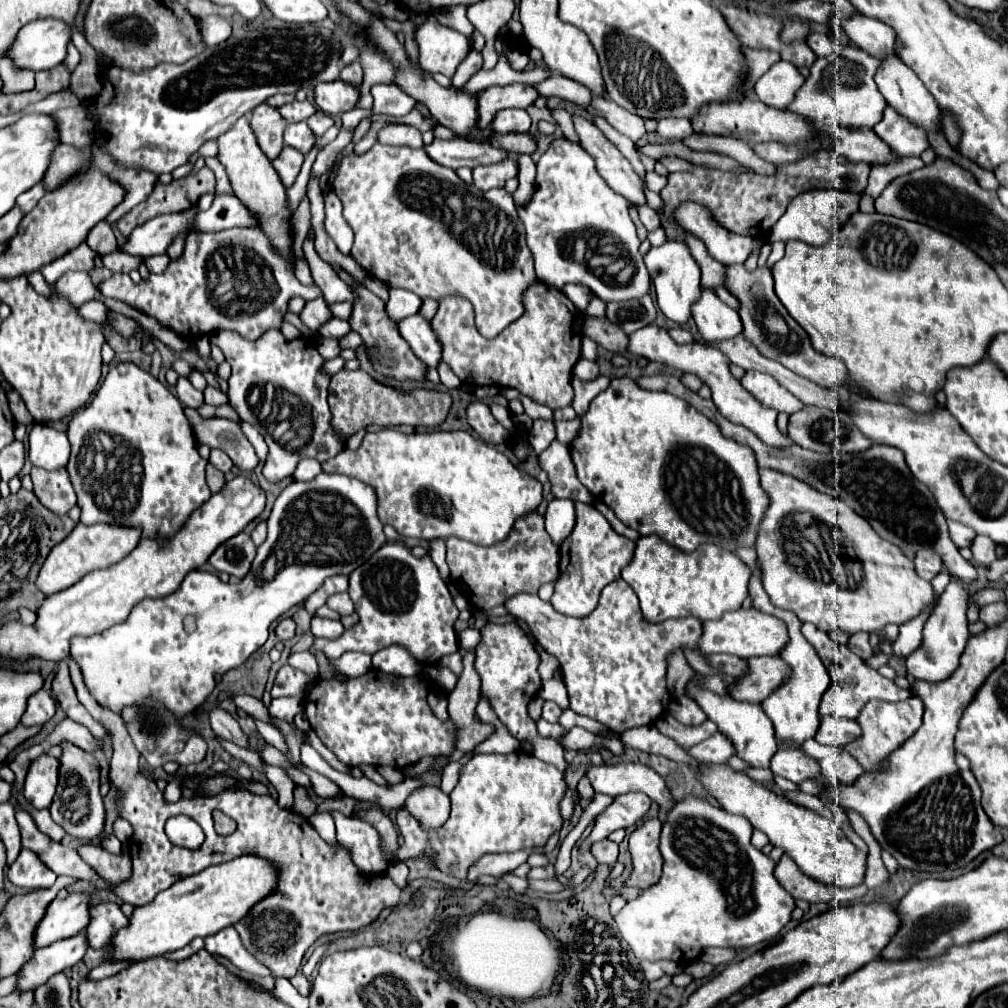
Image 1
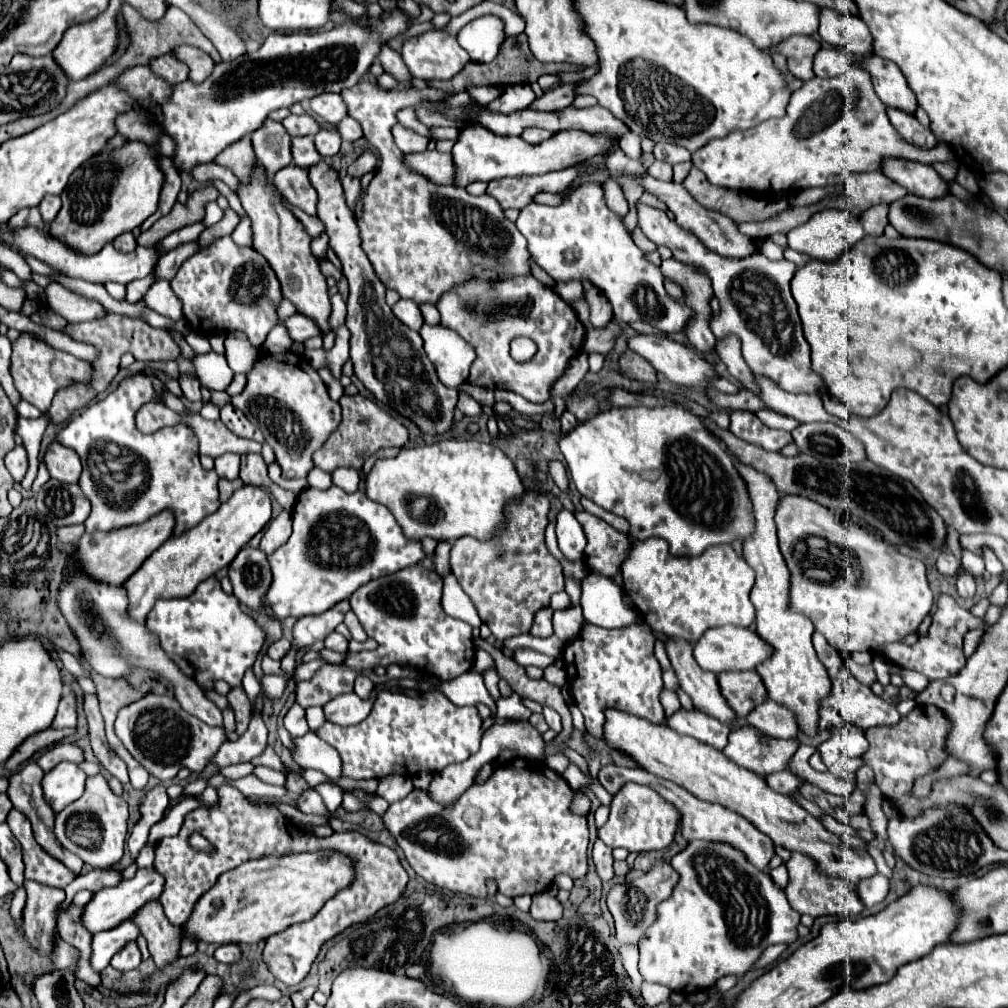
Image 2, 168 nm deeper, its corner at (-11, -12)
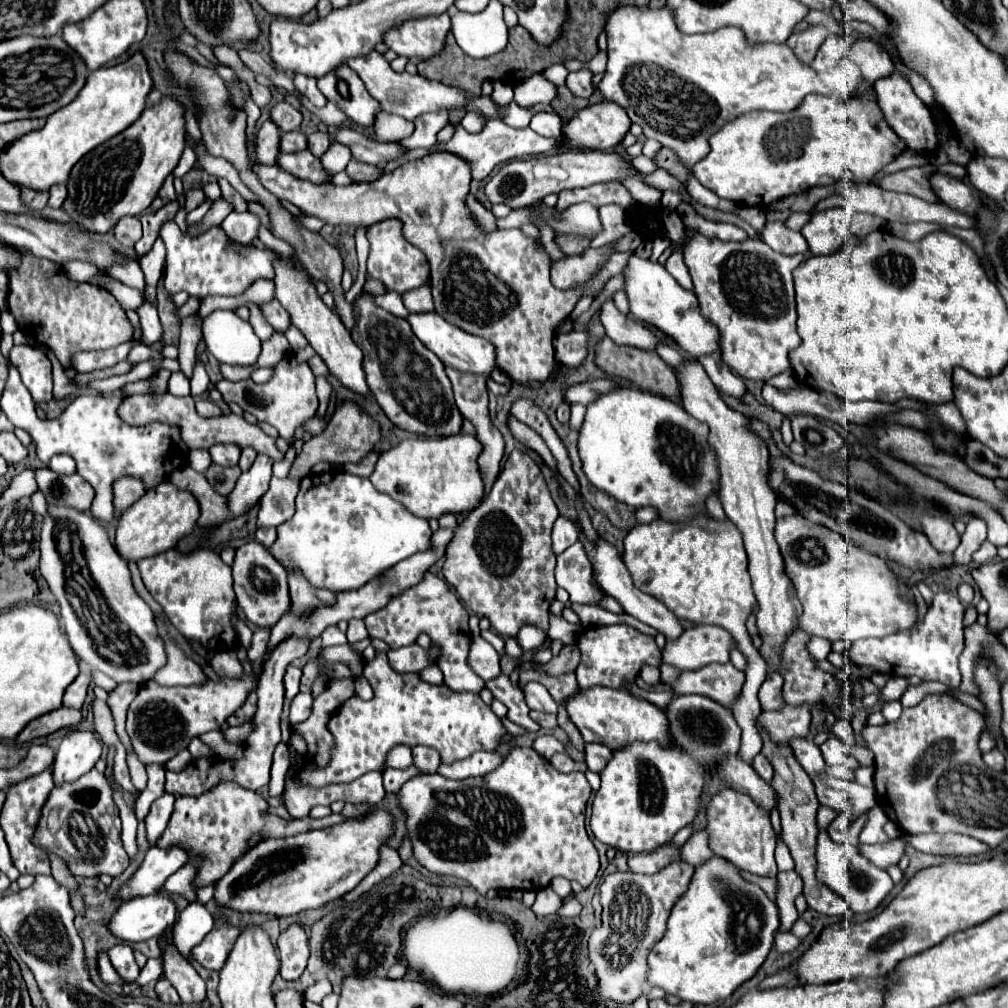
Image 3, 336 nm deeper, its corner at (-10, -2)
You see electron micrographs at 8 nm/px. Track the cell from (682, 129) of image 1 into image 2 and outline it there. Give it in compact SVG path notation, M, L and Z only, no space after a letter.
M656 143L654 157L658 161L668 161L670 165L674 165L674 163L680 163L680 161L690 161L692 153L686 147L676 145L676 143Z

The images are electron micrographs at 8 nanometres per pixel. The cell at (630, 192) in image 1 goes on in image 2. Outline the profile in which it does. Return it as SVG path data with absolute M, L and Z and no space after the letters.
M636 201L636 211L638 211L638 225L650 241L654 241L656 245L666 245L672 251L674 259L700 267L712 279L714 297L720 301L720 307L722 307L722 311L718 315L714 315L712 323L710 323L712 333L716 335L716 339L720 339L724 335L730 335L730 333L738 335L742 339L742 355L744 355L744 361L748 363L748 367L754 373L760 373L760 375L766 375L766 377L774 379L784 391L816 393L816 395L826 393L826 383L822 383L822 379L818 379L816 373L810 369L810 345L804 339L802 323L800 323L800 317L798 317L798 311L796 311L796 303L790 295L790 279L794 277L794 271L796 271L794 263L786 261L786 259L768 261L760 253L754 253L746 259L726 259L726 257L720 257L720 255L708 251L694 235L680 229L672 219L668 219L666 211L654 209L654 207L650 207L642 201Z

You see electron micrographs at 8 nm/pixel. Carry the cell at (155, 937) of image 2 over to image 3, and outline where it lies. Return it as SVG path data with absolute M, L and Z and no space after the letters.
M171 929L163 933L163 937L169 939L167 951L163 951L165 957L165 975L171 981L171 985L177 989L183 1003L201 1003L207 997L205 981L197 975L193 965L179 955L179 951L173 945Z

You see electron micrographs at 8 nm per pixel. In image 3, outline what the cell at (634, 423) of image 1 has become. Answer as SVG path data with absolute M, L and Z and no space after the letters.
M629 385L615 387L599 395L587 405L585 421L579 431L579 455L587 479L601 491L613 495L617 501L633 507L657 507L665 521L689 521L693 515L705 513L705 499L719 489L719 473L715 455L707 443L707 429L703 423L689 417L683 407L653 393L633 389Z

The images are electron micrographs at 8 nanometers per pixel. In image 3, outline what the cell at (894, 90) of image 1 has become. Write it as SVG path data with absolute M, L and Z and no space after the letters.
M861 37L851 45L849 57L859 65L859 69L863 71L863 75L869 81L877 81L881 77L889 77L895 67L891 57L885 53L885 49L881 45L877 45L875 41L871 41L869 37Z

